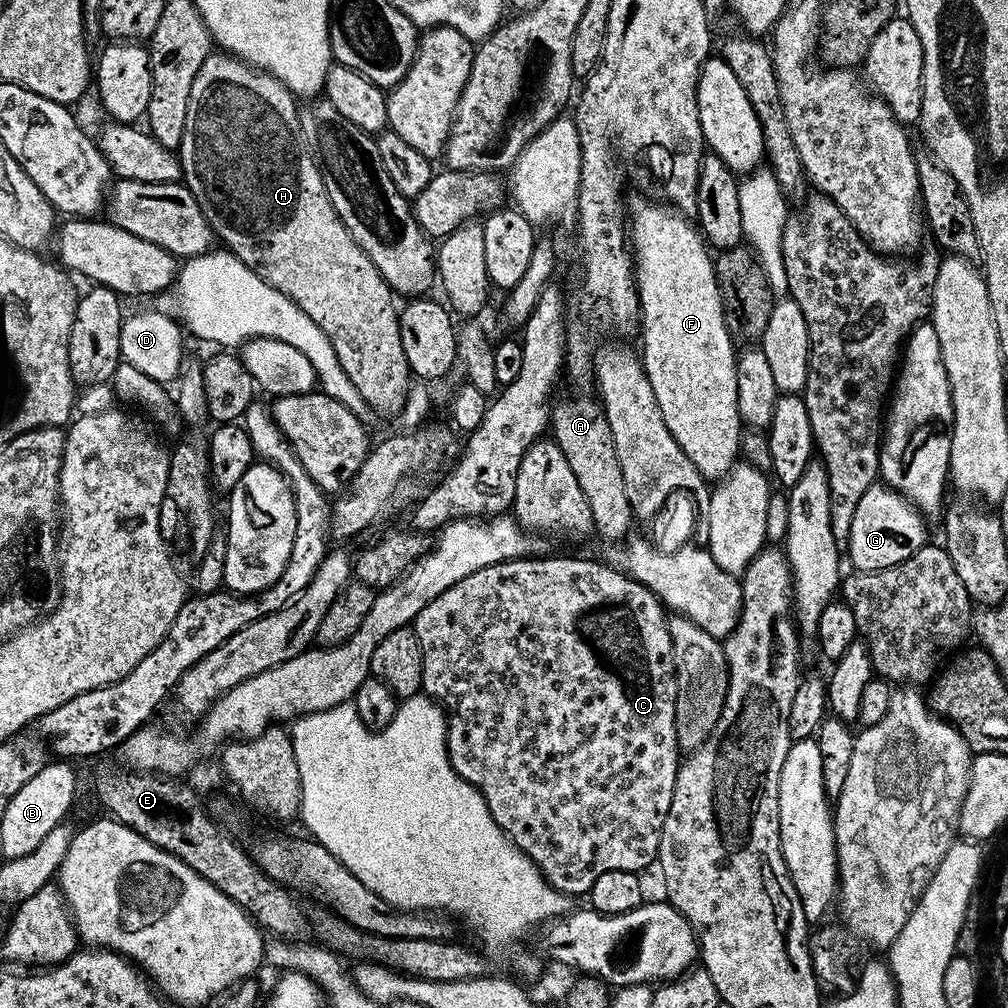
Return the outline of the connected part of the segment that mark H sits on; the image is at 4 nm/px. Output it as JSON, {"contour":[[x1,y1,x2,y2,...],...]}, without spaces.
{"contour":[[213,50,209,52,206,62,202,62,202,70,198,70,198,74,194,74,194,86,190,90,190,106,186,106,186,130,182,130,182,142,178,149,182,183,185,188,190,190,190,194,194,194,202,214,208,220,208,225,211,226,219,243,244,262,254,274,264,279,275,290,281,291,287,298,292,299,322,329,326,338,330,338,330,342,334,346,334,354,338,358,342,370,348,381,354,382,355,388,362,394,365,405,371,411,373,408,376,412,399,414,408,401,410,373,406,354,402,350,398,304,392,301,394,293,385,284,382,274,374,266,374,262,370,262,370,258,360,249,358,242,354,242,354,238,338,218,338,214,330,202,330,194,326,194,326,186,322,182,320,167,316,165,313,153,302,143,301,137,298,135,299,132,298,100,286,85,278,82,269,72,253,68,238,56,230,56,223,50]]}

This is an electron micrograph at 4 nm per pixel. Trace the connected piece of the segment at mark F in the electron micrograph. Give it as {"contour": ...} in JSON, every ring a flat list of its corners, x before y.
{"contour":[[660,202,648,203,652,204,640,204,633,212,632,209,630,212,630,251,634,257,636,292,640,296,638,329,640,328,640,336,644,339,644,352,642,351,644,372,648,375,648,386,652,398,656,402,656,409,662,414,662,422,666,422,666,430,670,430,674,442,678,442,678,446,688,460,689,465,705,481,712,480,711,482,716,482,732,471,740,454,742,421,738,410,738,378,736,377,736,357,738,352,734,347,733,338,728,332,728,327,724,321,724,303,720,297,720,287,716,285,714,260,711,255,708,257,708,252,710,253,709,245,698,231,697,225,687,215,677,212,671,206,665,206]]}

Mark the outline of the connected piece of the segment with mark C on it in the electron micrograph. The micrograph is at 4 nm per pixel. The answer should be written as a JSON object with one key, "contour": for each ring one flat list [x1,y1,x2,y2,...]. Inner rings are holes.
{"contour":[[552,556,549,560,528,560,529,558,517,558,515,560,503,560,501,564,486,566,450,586,434,602,430,602,416,615,414,627,418,646,422,646,422,682,420,683,423,695,432,697,446,713,448,733,446,734,446,746,450,766,460,775,460,779,470,782,486,798,486,806,492,811,492,817,497,826,531,858,540,868,540,873,546,877,551,888,558,889,569,898,583,897,594,886,594,881,606,874,606,870,626,870,627,872,643,873,643,868,653,867,660,850,662,838,662,826,666,822,666,814,670,814,670,802,674,798,674,786,676,775,682,763,681,751,676,747,676,719,674,718,674,702,676,701,676,663,672,657,672,639,666,619,666,609,660,599,644,584,625,574,619,567,607,568,596,560,579,560,576,556]]}

